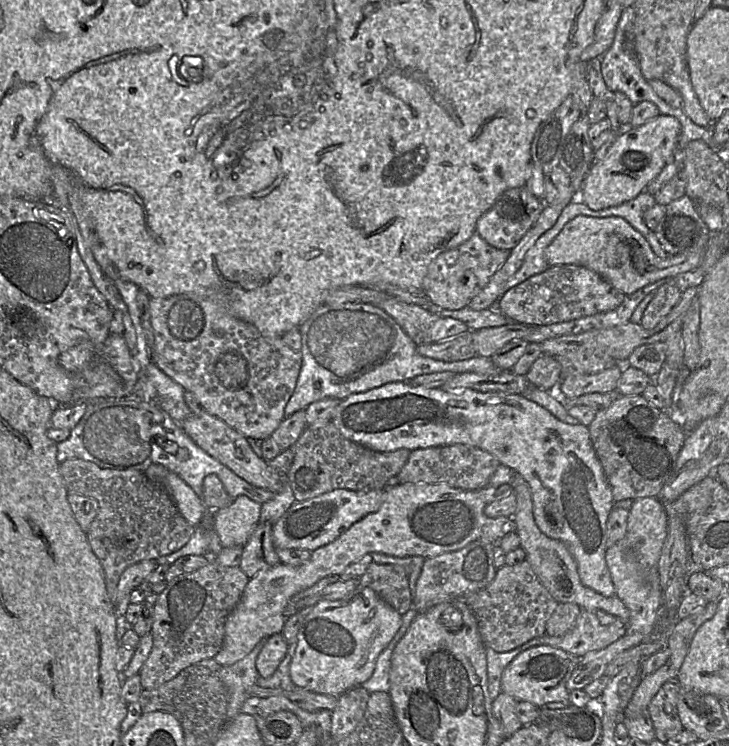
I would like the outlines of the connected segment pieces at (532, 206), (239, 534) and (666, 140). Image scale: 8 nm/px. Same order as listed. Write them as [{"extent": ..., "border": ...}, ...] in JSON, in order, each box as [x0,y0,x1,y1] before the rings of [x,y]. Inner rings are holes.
[{"extent":[475,186,544,251],"border":[[[526,186],[508,189],[504,191],[494,205],[478,219],[475,233],[494,248],[510,251],[518,244],[538,219],[544,205],[543,201],[535,197]]]},{"extent":[212,496,262,548],"border":[[[239,496],[224,508],[212,511],[212,527],[223,548],[244,546],[259,524],[262,505]]]},{"extent":[577,114,679,210],"border":[[[659,114],[638,127],[619,135],[604,157],[596,160],[583,181],[577,199],[591,210],[602,210],[635,198],[661,172],[678,147],[679,121]]]}]

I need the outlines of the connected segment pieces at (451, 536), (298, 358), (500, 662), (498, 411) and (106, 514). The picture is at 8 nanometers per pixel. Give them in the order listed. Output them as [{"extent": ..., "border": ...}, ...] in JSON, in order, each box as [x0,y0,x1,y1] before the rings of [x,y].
[{"extent":[213,484,515,666],"border":[[[398,484],[384,490],[379,509],[368,514],[343,532],[331,543],[311,552],[310,558],[301,565],[278,564],[259,571],[249,579],[239,602],[228,614],[224,623],[224,640],[220,651],[213,659],[221,666],[228,666],[243,659],[261,639],[281,633],[285,622],[285,609],[291,598],[328,576],[340,576],[352,563],[365,554],[382,553],[393,557],[421,556],[425,559],[464,548],[471,542],[481,540],[497,544],[506,534],[515,532],[513,517],[489,518],[485,515],[486,505],[493,500],[493,487],[480,490],[463,490],[448,484]]]},{"extent":[149,293,302,441],"border":[[[181,293],[164,298],[150,298],[149,310],[154,334],[152,359],[156,363],[157,367],[159,367],[175,382],[180,384],[185,389],[185,391],[190,391],[195,396],[197,402],[203,408],[203,410],[221,419],[228,426],[246,438],[253,438],[263,441],[270,437],[274,430],[285,418],[284,410],[291,395],[294,392],[300,373],[302,365],[300,328],[294,327],[277,337],[264,336],[253,324],[231,315],[224,307],[224,305],[219,301],[212,298],[202,297],[193,293]]]},{"extent":[486,637,542,700],"border":[[[540,637],[533,638],[523,645],[506,652],[496,652],[486,647],[488,691],[492,700],[496,699],[501,691],[501,678],[505,667],[522,651],[542,645]]]},{"extent":[332,382,616,595],"border":[[[391,382],[342,399],[332,422],[346,439],[378,452],[397,449],[410,451],[453,444],[480,448],[521,476],[529,485],[533,515],[538,528],[548,537],[565,544],[577,563],[582,584],[597,593],[616,595],[606,563],[607,520],[614,500],[611,487],[590,439],[588,427],[560,421],[544,407],[521,394],[479,392],[465,389],[449,392],[442,388],[425,388],[408,382]]]},{"extent":[59,458,195,601],"border":[[[80,458],[61,462],[59,471],[68,491],[94,498],[99,504],[86,536],[103,567],[111,601],[115,599],[120,576],[127,567],[181,549],[195,532],[195,527],[183,518],[168,492],[148,479],[144,472],[101,468]]]}]

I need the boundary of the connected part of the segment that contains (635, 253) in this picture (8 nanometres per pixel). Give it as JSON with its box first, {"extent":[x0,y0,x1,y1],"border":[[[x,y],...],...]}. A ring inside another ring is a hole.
{"extent":[545,215,705,295],"border":[[[577,215],[565,224],[553,242],[545,249],[550,266],[579,265],[588,268],[625,295],[664,278],[674,278],[696,269],[705,249],[696,249],[666,259],[657,257],[643,235],[622,217],[590,217]]]}

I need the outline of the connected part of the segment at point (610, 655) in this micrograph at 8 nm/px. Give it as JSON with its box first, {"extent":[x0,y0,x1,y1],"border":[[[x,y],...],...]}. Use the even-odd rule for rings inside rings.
{"extent":[566,626,648,691],"border":[[[627,626],[627,633],[617,641],[613,642],[603,649],[590,651],[582,657],[579,657],[578,664],[576,665],[566,683],[567,689],[569,691],[572,691],[574,689],[584,689],[588,684],[605,674],[607,665],[620,653],[644,642],[646,639],[648,638],[641,633],[628,631]]]}

